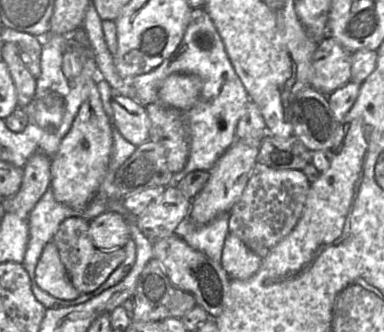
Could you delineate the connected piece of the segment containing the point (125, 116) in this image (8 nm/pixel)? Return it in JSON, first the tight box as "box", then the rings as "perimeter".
{"box":[111,94,150,147],"perimeter":[[[114,94],[111,99],[113,125],[130,144],[138,147],[149,140],[150,119],[136,99]]]}

